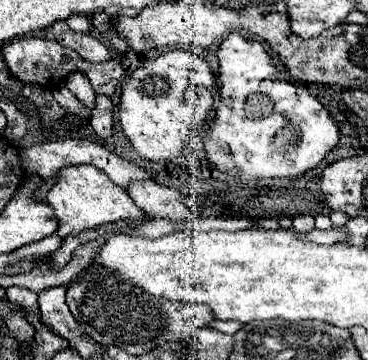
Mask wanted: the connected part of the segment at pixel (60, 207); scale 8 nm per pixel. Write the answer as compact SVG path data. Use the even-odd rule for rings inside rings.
M69 166L59 174L59 182L47 192L47 204L55 210L59 228L57 236L79 234L83 230L93 230L103 224L119 222L119 220L143 220L145 212L135 206L129 194L113 184L101 170L93 166Z

